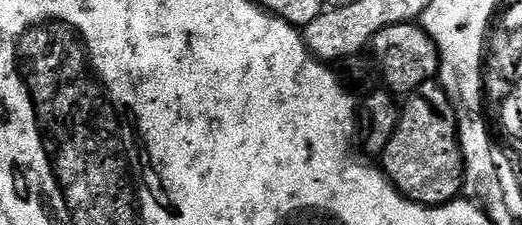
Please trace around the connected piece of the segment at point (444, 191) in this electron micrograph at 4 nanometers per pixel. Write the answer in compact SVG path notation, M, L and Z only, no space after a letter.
M441 81L420 84L405 99L392 140L382 149L380 166L390 183L422 206L447 206L463 193L466 161L458 139L458 117Z

